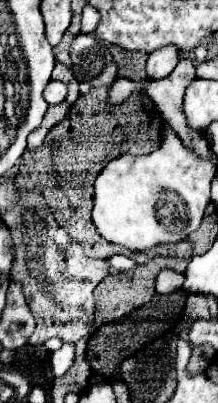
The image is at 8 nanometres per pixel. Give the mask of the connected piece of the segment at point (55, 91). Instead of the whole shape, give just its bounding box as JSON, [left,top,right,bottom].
[44,81,66,105]

